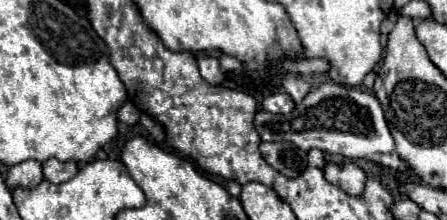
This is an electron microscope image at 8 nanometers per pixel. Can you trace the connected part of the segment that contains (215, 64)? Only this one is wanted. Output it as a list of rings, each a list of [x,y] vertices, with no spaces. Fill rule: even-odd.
[[[201,56],[201,58],[197,58],[197,64],[199,64],[199,70],[201,70],[201,76],[209,84],[221,84],[223,70],[221,70],[221,64],[215,56]]]

